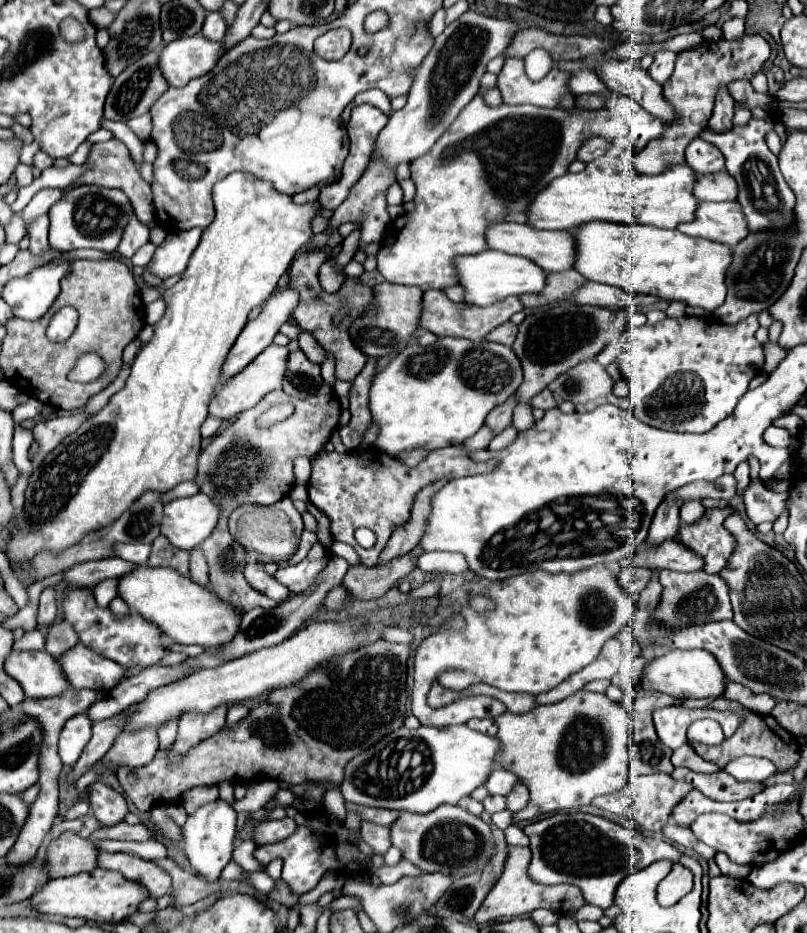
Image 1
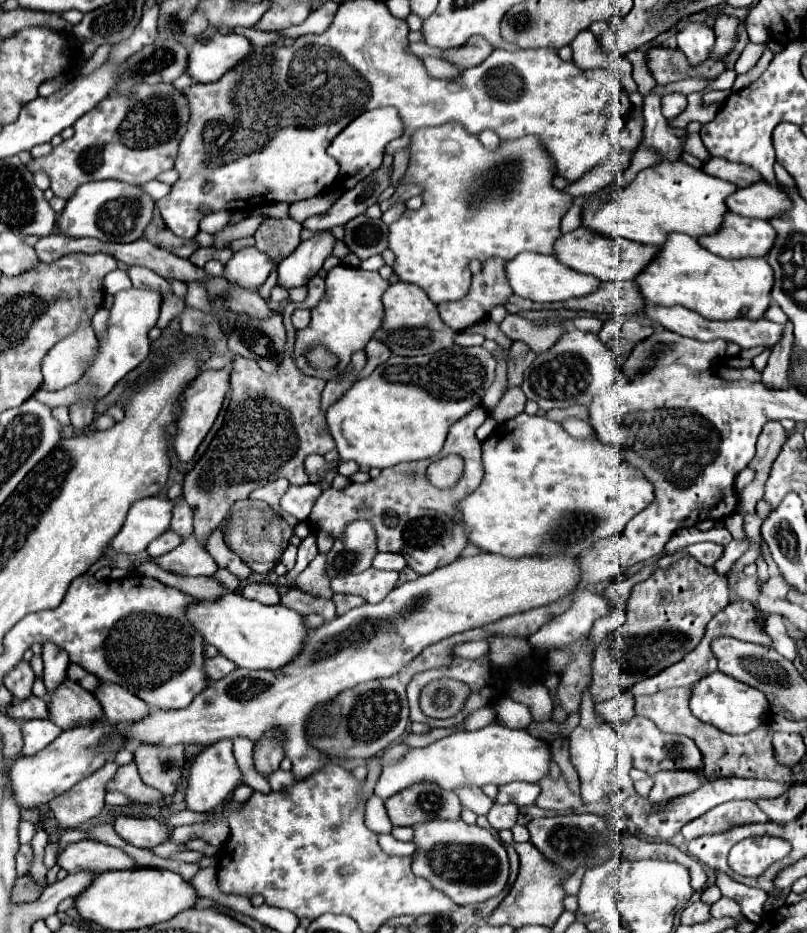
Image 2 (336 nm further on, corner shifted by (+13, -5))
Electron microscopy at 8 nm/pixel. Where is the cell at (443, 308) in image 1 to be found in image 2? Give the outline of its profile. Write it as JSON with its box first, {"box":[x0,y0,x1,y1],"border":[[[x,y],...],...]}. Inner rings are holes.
{"box":[438,259,512,333],"border":[[[488,259],[484,265],[482,265],[482,273],[472,277],[472,287],[468,291],[468,295],[460,301],[450,301],[450,303],[440,303],[438,305],[438,313],[440,313],[440,319],[454,331],[454,333],[460,333],[476,323],[482,323],[488,319],[492,307],[496,305],[504,305],[508,301],[508,295],[512,293],[510,285],[506,283],[506,277],[504,277],[504,259]]]}

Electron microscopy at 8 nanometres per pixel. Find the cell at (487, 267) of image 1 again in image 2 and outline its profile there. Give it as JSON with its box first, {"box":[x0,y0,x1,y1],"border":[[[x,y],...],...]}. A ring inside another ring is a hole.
{"box":[506,253,600,301],"border":[[[520,253],[512,261],[508,261],[506,279],[516,295],[526,297],[530,301],[565,301],[570,298],[582,297],[582,295],[592,293],[600,283],[592,275],[584,275],[584,273],[564,267],[552,255],[540,255],[540,253]]]}

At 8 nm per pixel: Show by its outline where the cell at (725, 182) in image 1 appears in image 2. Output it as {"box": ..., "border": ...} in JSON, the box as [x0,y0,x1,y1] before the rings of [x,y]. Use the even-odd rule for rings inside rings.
{"box":[726,181,790,219],"border":[[[760,181],[760,183],[754,183],[752,187],[736,189],[726,199],[726,207],[728,207],[728,211],[744,215],[744,217],[770,219],[770,217],[780,215],[782,211],[790,209],[790,201],[784,191]]]}

